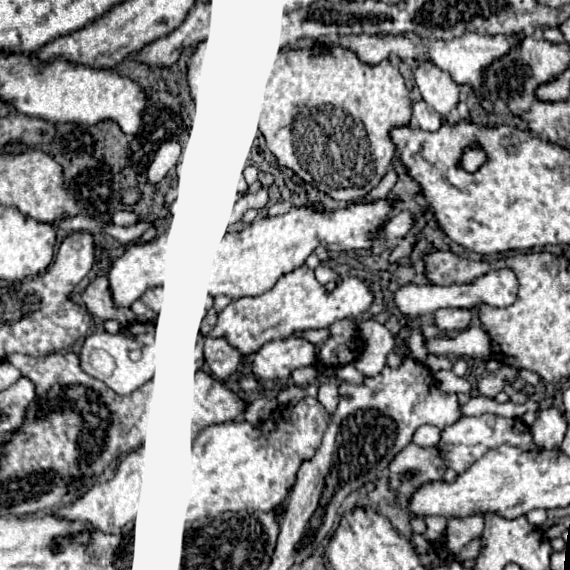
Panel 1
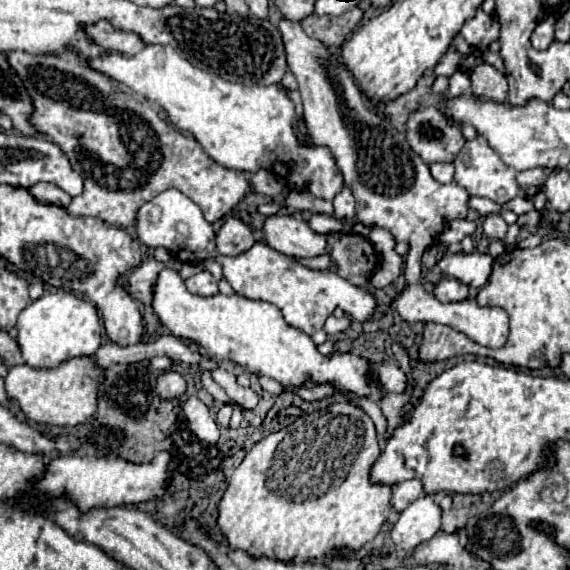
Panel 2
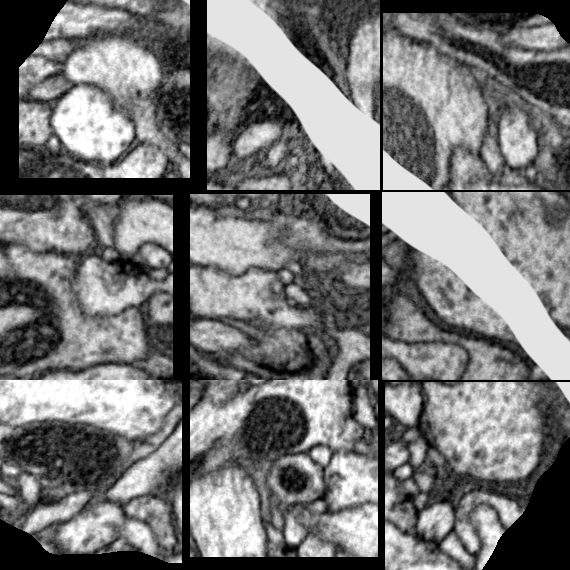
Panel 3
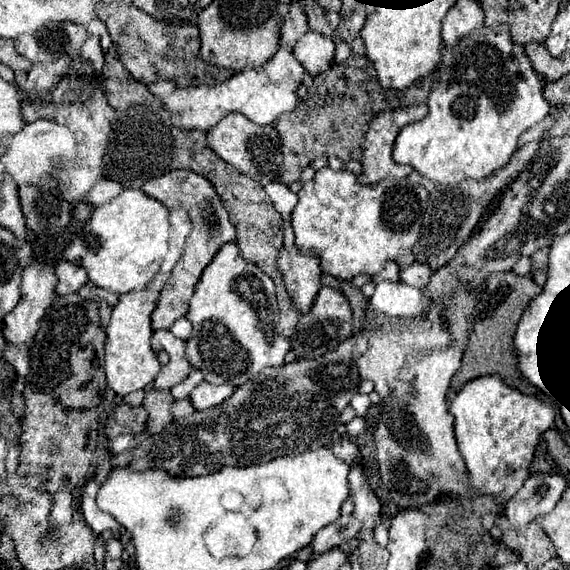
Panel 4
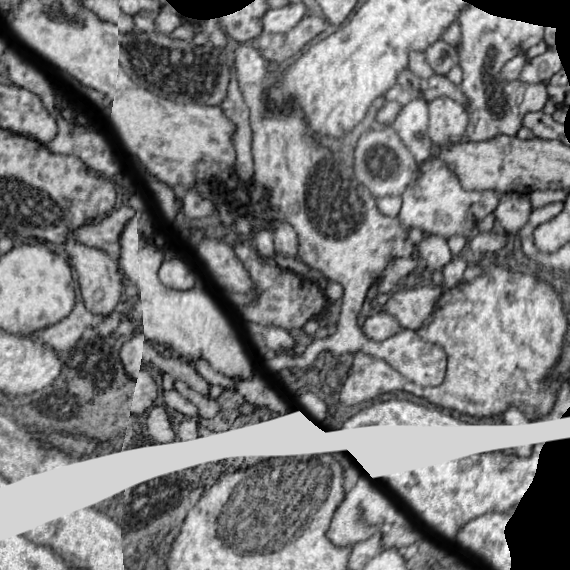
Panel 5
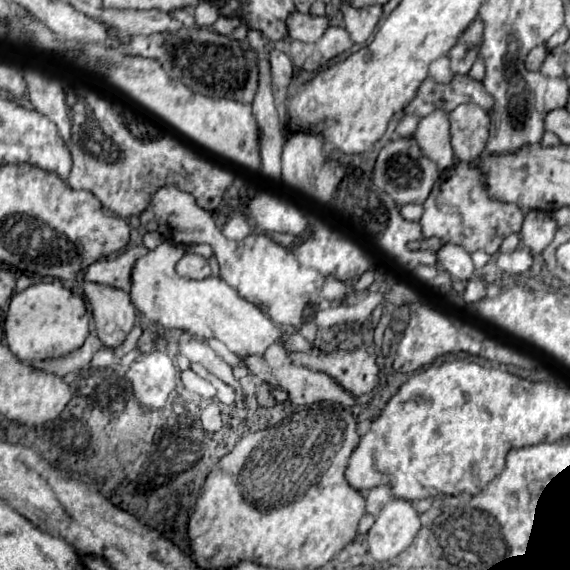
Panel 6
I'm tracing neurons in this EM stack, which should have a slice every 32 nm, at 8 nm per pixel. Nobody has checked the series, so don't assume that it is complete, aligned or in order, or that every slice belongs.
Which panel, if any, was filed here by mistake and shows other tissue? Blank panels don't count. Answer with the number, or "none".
4

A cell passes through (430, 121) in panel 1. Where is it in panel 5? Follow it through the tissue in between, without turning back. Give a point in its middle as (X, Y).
(362, 553)

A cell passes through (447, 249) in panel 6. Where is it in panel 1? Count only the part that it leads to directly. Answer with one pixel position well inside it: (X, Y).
(491, 383)

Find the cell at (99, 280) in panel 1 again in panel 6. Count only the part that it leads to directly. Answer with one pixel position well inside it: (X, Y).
(117, 273)

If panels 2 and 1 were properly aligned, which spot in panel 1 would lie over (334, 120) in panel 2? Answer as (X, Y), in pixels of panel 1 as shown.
(317, 480)

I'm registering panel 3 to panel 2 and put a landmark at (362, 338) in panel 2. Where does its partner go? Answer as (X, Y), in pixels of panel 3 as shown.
(326, 295)

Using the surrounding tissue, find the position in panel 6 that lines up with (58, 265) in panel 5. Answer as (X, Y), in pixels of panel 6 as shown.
(74, 299)

